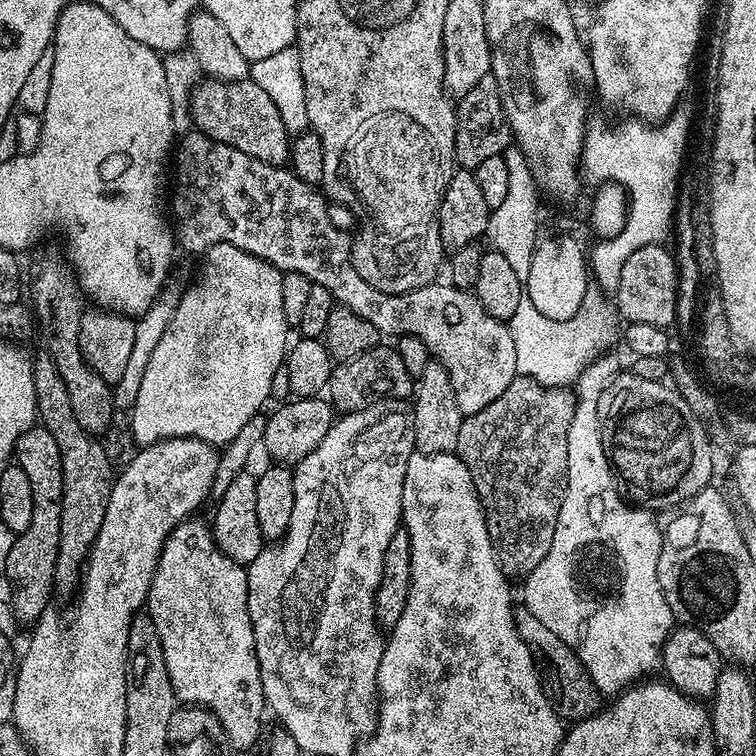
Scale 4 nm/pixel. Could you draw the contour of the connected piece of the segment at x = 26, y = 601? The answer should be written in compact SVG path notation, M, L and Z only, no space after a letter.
M43 426L23 432L16 443L14 462L26 470L26 478L30 478L30 490L34 490L34 518L30 518L30 526L13 539L6 579L12 587L10 603L17 621L35 622L53 603L58 530L62 530L62 454L58 454L54 434Z

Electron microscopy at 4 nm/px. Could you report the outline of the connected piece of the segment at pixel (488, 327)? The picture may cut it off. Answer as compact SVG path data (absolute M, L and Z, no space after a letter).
M195 130L179 137L174 148L174 160L175 156L176 189L172 192L170 216L174 221L174 240L179 247L181 244L188 252L203 254L219 244L238 246L238 250L246 250L270 262L283 273L306 274L313 284L326 286L339 307L354 310L358 318L366 318L366 322L370 322L381 337L416 335L426 344L434 359L446 366L450 386L454 386L454 402L458 402L458 410L464 417L486 410L486 406L490 406L490 402L500 397L502 390L516 380L518 373L512 332L505 321L494 318L494 314L486 314L486 306L482 306L475 291L456 288L451 282L433 282L409 292L383 292L370 286L370 282L354 270L352 240L332 221L328 213L329 201L287 167L250 158L250 154L242 154L242 150L211 140L206 134Z

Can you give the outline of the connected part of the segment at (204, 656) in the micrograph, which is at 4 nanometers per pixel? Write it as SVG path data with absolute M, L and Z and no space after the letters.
M196 519L183 520L168 536L154 570L154 582L150 582L146 612L158 630L166 670L170 674L170 686L177 701L181 705L194 704L197 708L211 710L218 722L222 722L233 749L252 748L260 740L266 705L260 663L254 646L254 626L248 609L248 569L222 554L212 536L211 527L205 521L203 524Z

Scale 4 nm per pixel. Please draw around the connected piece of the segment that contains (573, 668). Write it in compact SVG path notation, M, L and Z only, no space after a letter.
M517 607L514 619L522 642L526 642L528 649L538 657L538 667L546 677L548 701L552 703L552 707L556 709L560 719L565 722L575 722L584 720L587 716L592 716L600 711L602 693L582 666L580 659L576 657L576 651L570 646L566 646L566 642L562 642L562 638L558 638L554 634L554 630L542 626L542 622L538 622L538 618L534 618L534 614L530 614L528 608Z

